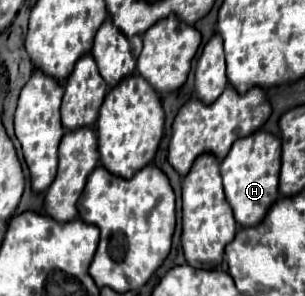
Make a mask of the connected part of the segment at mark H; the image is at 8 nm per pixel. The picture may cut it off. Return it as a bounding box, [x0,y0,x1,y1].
[221,131,281,227]

